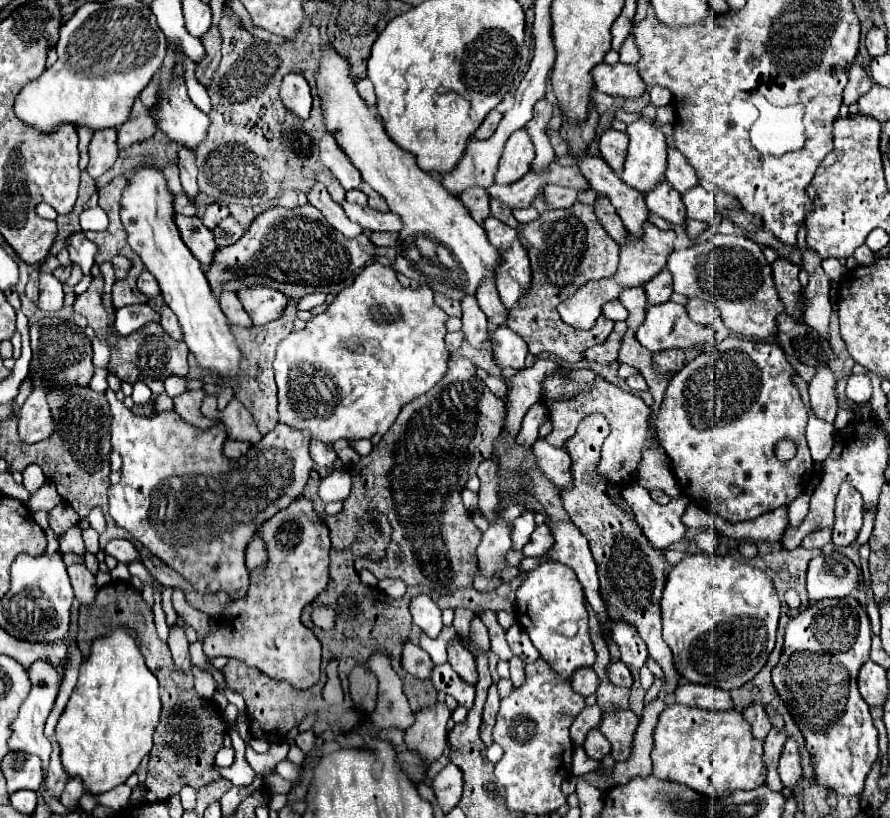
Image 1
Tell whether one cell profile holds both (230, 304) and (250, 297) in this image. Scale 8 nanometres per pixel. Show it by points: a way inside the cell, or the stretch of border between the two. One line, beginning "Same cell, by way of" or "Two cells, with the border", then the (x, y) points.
Two cells, with the border (237, 293), (244, 310), (250, 315), (255, 325)

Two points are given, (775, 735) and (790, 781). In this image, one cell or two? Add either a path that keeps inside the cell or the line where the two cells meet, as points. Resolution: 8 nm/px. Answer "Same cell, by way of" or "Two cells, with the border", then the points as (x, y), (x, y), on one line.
Two cells, with the border (785, 787), (779, 777), (778, 766), (782, 750), (789, 737)

